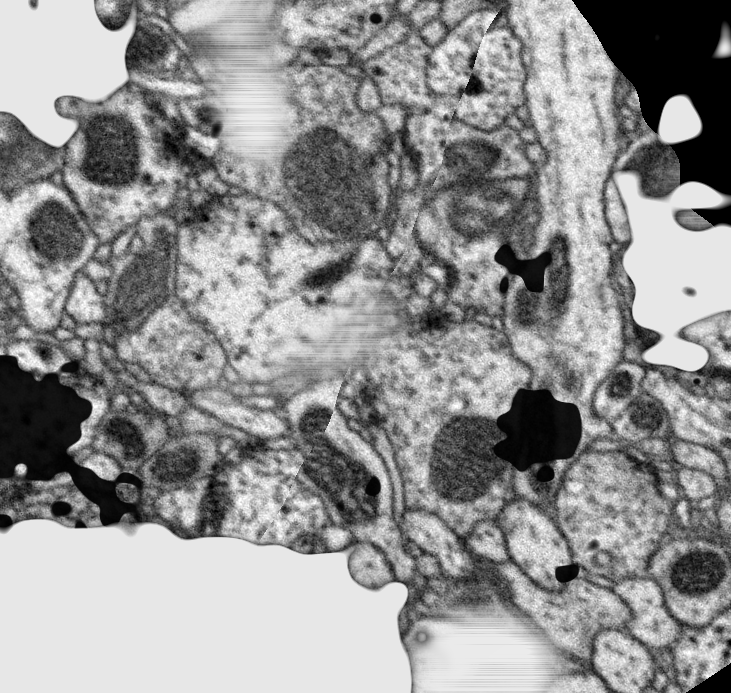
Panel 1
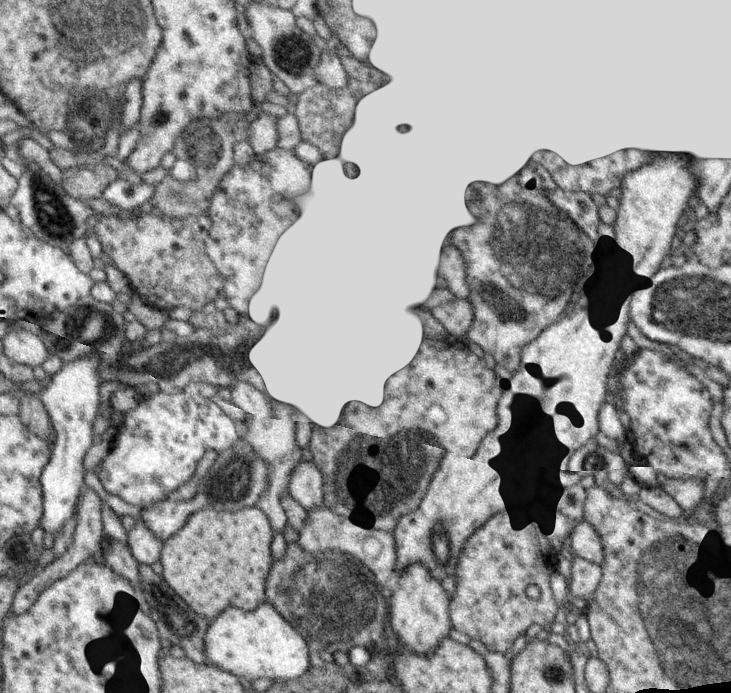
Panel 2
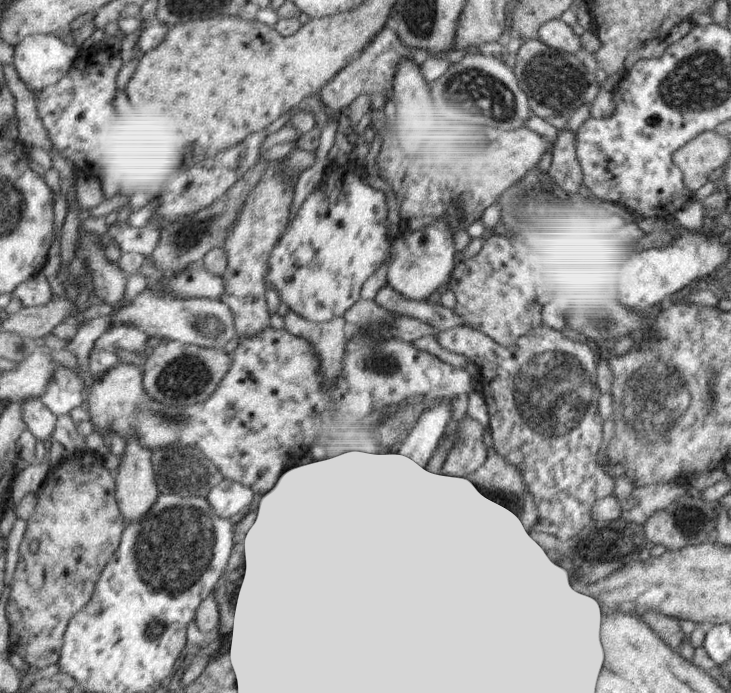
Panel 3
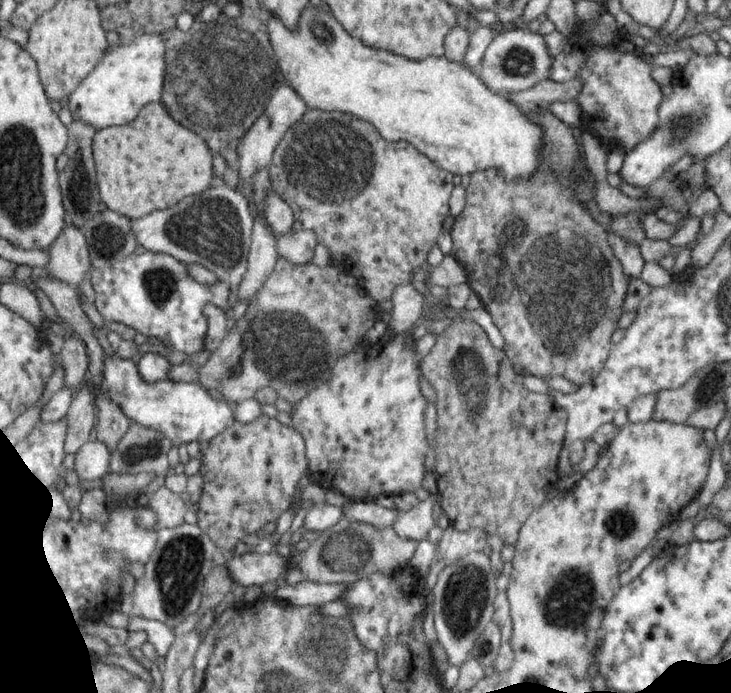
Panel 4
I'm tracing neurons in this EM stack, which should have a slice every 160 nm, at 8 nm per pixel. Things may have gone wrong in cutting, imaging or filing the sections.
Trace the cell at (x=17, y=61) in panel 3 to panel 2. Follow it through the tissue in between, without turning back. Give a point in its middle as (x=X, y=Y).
(x=73, y=397)

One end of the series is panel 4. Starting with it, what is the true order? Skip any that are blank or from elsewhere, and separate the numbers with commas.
4, 2, 1, 3

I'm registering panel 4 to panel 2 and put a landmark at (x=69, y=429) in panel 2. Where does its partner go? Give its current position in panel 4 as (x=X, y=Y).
(x=95, y=355)

